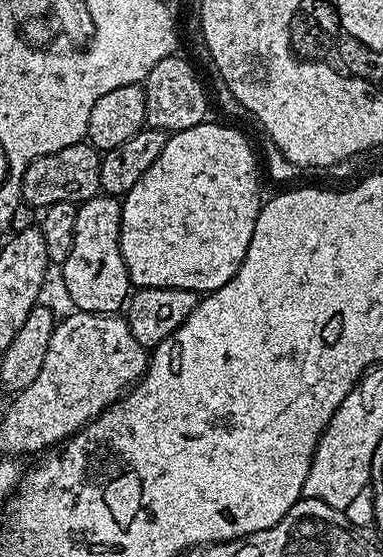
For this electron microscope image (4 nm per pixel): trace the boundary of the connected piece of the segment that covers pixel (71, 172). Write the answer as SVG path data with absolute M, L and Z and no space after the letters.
M90 143L70 145L56 153L33 159L21 178L21 195L23 203L31 205L35 210L48 209L53 203L73 201L82 203L90 197L100 196L101 190L101 153Z

